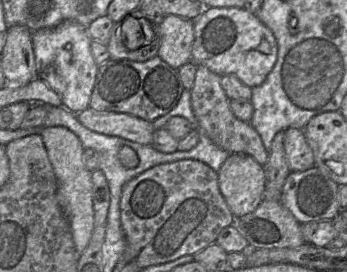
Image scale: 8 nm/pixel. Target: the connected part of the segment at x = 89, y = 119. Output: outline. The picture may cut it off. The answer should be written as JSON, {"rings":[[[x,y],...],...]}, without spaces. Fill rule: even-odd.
{"rings":[[[91,108],[77,114],[78,120],[91,131],[121,137],[138,144],[151,145],[155,129],[142,118],[117,112],[98,112]]]}

